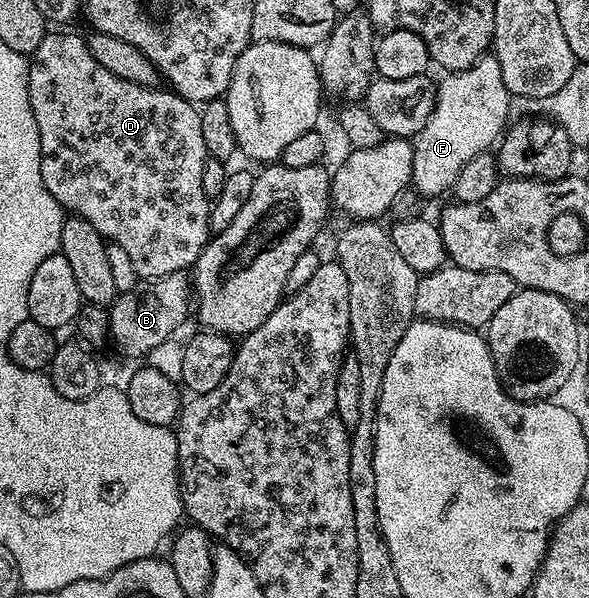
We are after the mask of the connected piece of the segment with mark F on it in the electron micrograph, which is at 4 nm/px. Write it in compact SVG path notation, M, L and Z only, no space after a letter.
M494 56L479 58L469 68L457 70L446 75L443 83L439 82L435 92L435 106L430 116L413 138L413 168L410 185L421 196L427 194L443 194L454 187L457 172L465 168L473 156L488 153L500 141L501 135L509 125L507 113L511 110L513 96L505 88L505 80L501 80L501 64L497 64Z

